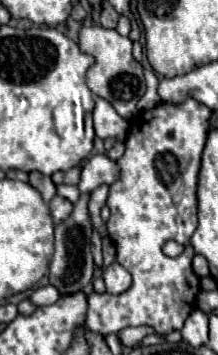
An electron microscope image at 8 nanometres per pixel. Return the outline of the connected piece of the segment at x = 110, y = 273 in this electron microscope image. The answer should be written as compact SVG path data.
M112 263L110 267L106 267L102 277L106 281L106 291L110 295L120 295L132 285L132 275L120 263Z

